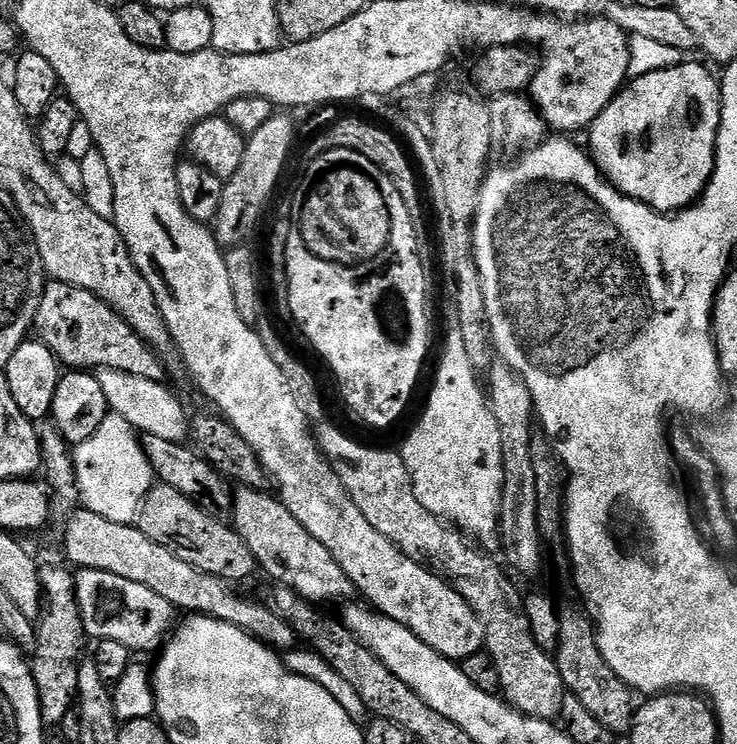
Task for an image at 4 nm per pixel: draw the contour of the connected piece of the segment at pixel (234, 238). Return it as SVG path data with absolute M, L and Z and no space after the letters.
M274 114L253 136L247 137L242 166L234 170L234 174L226 181L222 194L222 206L214 221L216 243L225 249L234 248L245 243L244 240L256 228L284 167L288 164L288 155L292 152L292 139L296 136L296 128L284 114Z

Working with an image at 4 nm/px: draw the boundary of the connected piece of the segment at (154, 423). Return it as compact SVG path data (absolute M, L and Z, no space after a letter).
M101 368L95 373L96 381L106 394L106 402L111 411L122 414L126 422L137 433L154 438L166 438L166 442L184 444L186 440L186 416L180 400L167 388L167 383L150 382L146 378L134 378L134 374L122 374L118 370Z

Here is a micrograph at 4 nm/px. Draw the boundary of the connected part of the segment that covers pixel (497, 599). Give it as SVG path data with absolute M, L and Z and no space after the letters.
M326 420L319 425L316 432L317 444L320 452L327 458L328 464L338 476L343 488L350 494L351 500L362 516L366 518L374 530L378 530L400 552L406 554L411 560L418 561L429 571L435 572L441 579L446 580L470 606L477 619L484 650L498 670L501 697L524 716L536 717L538 720L553 721L557 719L566 695L566 689L561 680L561 675L558 674L555 659L536 644L535 635L527 627L524 600L522 596L520 598L517 588L509 584L501 568L482 552L483 549L477 548L478 550L476 550L474 548L476 546L465 535L446 525L440 517L430 514L417 501L408 467L399 451L390 452L362 446L348 438L329 422Z

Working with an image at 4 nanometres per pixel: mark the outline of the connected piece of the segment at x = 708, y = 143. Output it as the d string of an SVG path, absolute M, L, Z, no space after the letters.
M685 62L673 68L654 70L650 74L635 77L631 82L625 83L620 93L606 106L606 110L602 110L602 114L598 114L598 118L592 124L592 127L587 129L586 137L588 136L589 145L587 144L587 147L590 149L592 160L596 163L596 169L599 170L600 175L603 176L609 184L613 184L623 196L629 196L638 202L642 202L646 206L650 206L655 212L671 214L673 212L679 212L681 208L691 208L692 205L700 199L700 195L704 193L704 187L708 185L712 171L716 168L716 139L718 138L719 129L720 86L717 77L712 77L700 64Z

